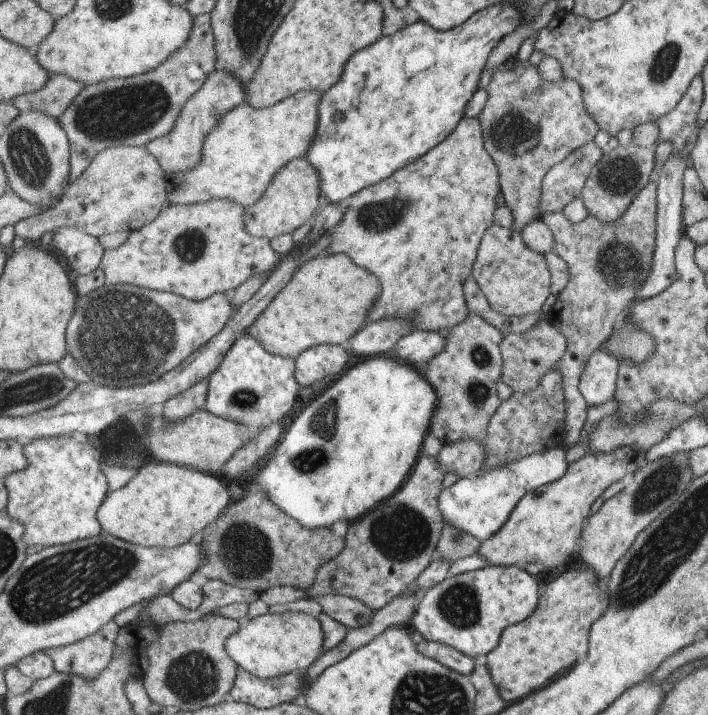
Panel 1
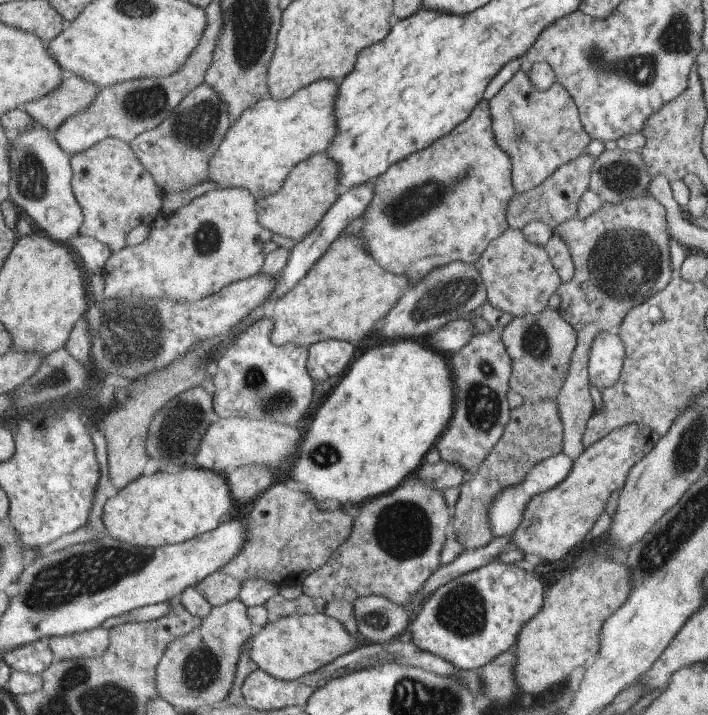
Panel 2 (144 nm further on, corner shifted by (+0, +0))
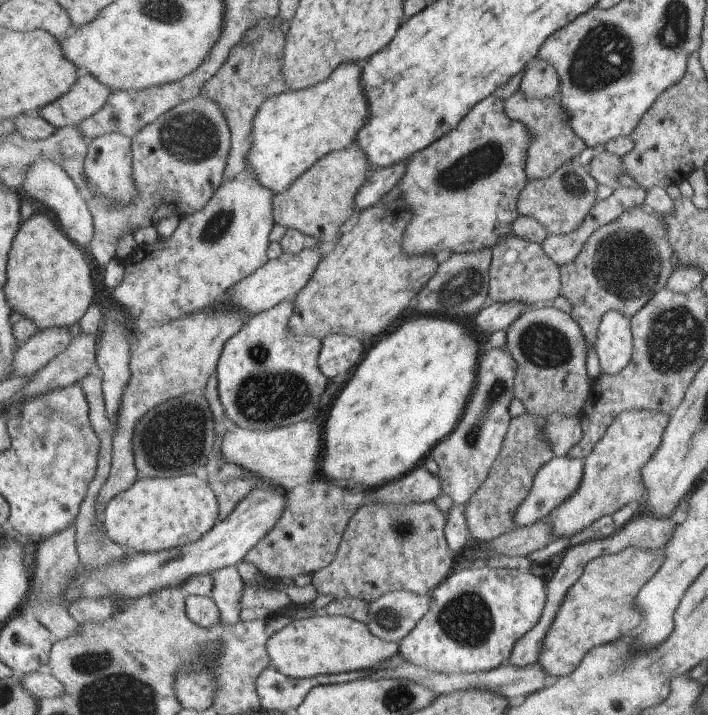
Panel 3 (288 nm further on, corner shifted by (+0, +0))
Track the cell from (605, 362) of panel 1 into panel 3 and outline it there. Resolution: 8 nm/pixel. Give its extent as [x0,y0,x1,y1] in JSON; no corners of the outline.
[595,312,631,376]

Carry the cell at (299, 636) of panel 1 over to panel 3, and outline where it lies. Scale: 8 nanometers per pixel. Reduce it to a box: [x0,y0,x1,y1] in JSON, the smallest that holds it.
[267,616,401,680]

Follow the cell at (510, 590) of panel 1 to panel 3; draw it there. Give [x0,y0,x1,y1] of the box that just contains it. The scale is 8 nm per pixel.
[401,566,547,674]

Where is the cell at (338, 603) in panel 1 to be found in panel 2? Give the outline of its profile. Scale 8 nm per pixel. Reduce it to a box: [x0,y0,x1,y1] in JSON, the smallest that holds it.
[353,596,415,644]

